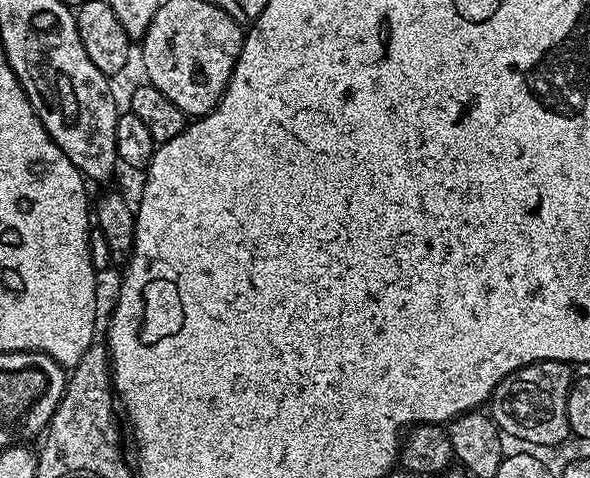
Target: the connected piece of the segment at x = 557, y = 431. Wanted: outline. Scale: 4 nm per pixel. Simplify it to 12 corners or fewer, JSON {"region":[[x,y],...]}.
{"region":[[539,360],[495,387],[504,437],[551,448],[569,440],[573,368]]}

